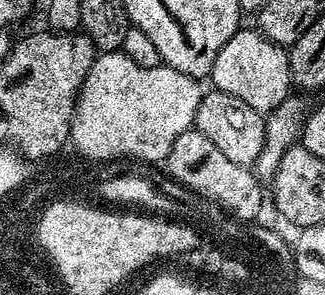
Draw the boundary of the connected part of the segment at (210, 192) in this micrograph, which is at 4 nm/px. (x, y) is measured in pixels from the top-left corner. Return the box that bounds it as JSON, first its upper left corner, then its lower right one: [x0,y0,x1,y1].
[168,130,261,222]

